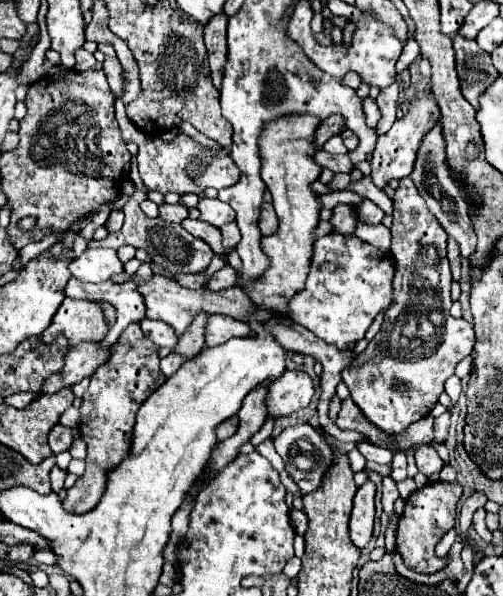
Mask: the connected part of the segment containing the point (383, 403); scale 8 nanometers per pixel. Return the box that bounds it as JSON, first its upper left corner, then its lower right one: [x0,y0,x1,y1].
[343,178,475,434]

